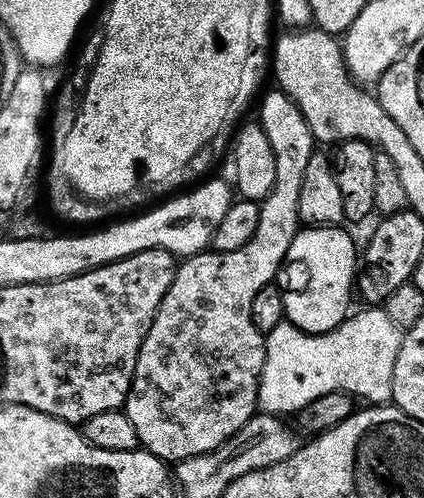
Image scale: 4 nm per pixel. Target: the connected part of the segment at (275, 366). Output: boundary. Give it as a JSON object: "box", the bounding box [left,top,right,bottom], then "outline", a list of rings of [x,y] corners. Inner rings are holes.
{"box":[258,307,403,415],"outline":[[[362,307],[358,314],[347,316],[341,325],[330,333],[305,333],[304,330],[283,320],[265,334],[266,358],[262,378],[258,384],[258,409],[275,415],[293,414],[314,399],[319,399],[328,390],[326,369],[330,372],[329,383],[335,390],[349,390],[355,398],[363,397],[366,403],[386,403],[392,398],[392,367],[396,367],[396,354],[400,352],[403,330],[388,319],[385,308]]]}

